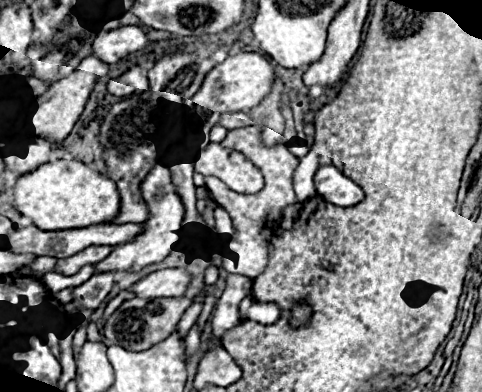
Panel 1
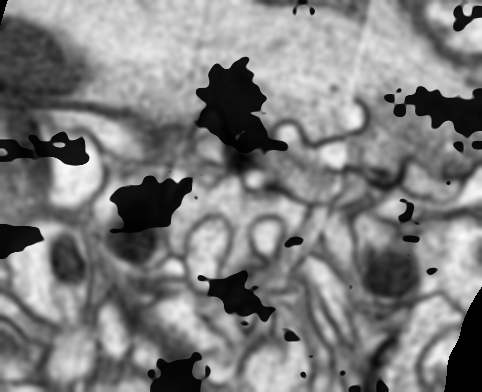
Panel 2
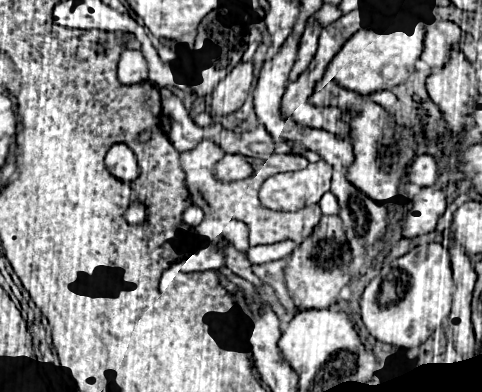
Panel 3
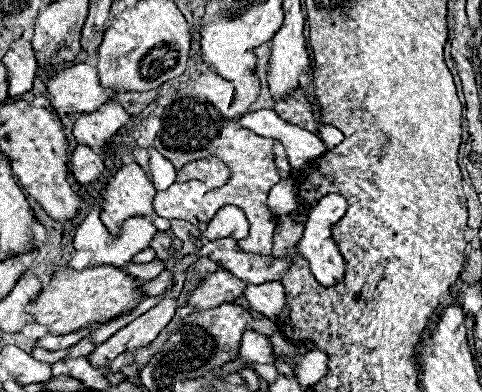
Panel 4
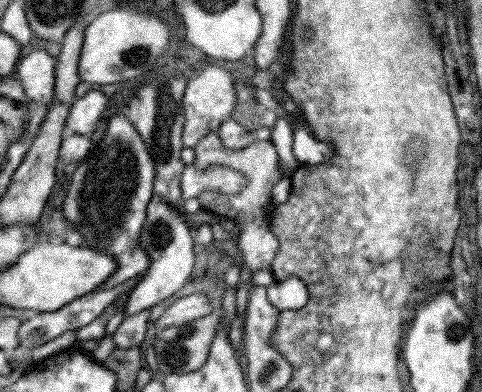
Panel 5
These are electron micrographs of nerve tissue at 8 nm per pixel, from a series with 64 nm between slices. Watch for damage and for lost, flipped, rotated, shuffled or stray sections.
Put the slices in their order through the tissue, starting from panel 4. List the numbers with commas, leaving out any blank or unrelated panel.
4, 2, 3, 1, 5

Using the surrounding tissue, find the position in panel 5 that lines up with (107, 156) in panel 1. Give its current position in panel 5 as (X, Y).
(89, 225)

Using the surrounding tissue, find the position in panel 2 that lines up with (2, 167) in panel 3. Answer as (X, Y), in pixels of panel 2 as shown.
(415, 17)

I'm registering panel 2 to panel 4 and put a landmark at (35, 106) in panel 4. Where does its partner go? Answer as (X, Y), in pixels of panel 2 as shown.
(83, 391)

